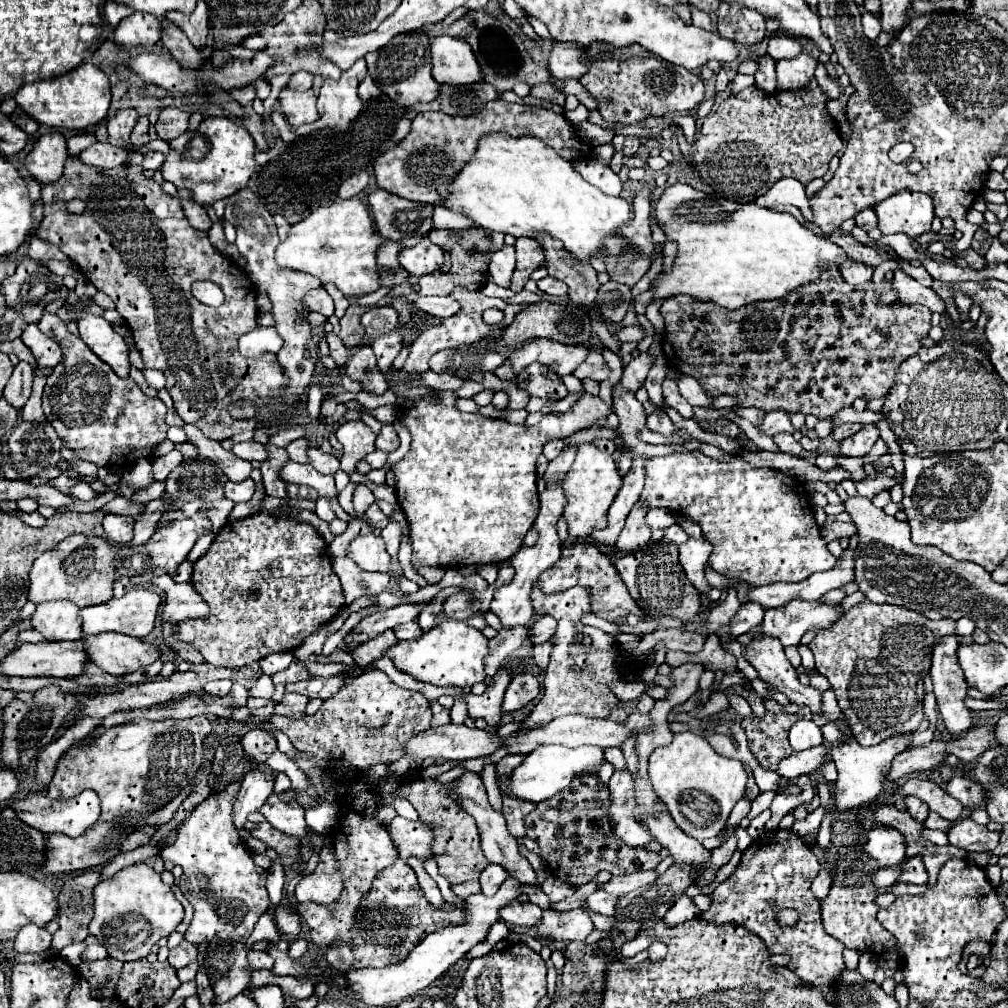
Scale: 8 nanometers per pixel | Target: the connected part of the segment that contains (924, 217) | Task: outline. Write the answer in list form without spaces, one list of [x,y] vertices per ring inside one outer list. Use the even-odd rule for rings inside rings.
[[[913,191],[895,193],[873,209],[879,217],[881,233],[905,233],[911,239],[931,231],[931,221],[935,217],[929,195]]]

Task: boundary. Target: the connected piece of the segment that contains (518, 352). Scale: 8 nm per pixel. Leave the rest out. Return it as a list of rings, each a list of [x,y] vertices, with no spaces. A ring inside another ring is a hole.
[[[531,339],[529,343],[523,343],[515,351],[511,351],[509,361],[515,373],[521,373],[533,361],[541,361],[559,377],[563,377],[573,373],[577,365],[587,357],[587,353],[589,349],[585,345],[565,345],[549,339]]]

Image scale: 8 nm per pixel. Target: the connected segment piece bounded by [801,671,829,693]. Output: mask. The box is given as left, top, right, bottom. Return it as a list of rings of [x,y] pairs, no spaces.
[[[813,671],[813,673],[805,673],[805,675],[801,675],[801,677],[803,677],[803,681],[809,681],[811,685],[815,685],[821,693],[823,693],[825,689],[829,689],[829,681],[827,681],[821,673],[815,673],[815,671]]]

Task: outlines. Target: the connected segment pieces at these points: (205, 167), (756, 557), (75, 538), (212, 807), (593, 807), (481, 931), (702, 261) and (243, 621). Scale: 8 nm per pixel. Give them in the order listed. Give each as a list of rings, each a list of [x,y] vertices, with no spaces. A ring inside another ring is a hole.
[[[207,117],[197,131],[187,131],[169,141],[169,145],[171,153],[161,173],[175,187],[191,189],[193,201],[199,205],[213,205],[217,199],[225,199],[243,189],[255,171],[255,141],[237,119]]]
[[[675,451],[665,457],[651,457],[645,461],[645,487],[639,503],[645,503],[645,507],[665,507],[699,523],[703,537],[713,545],[709,565],[717,573],[725,577],[741,577],[749,585],[769,585],[777,581],[797,583],[817,571],[833,569],[837,563],[827,551],[827,543],[815,523],[803,481],[777,469],[751,467],[741,455],[731,455],[727,461],[717,461],[701,451]]]
[[[71,535],[57,543],[57,547],[43,551],[41,557],[35,559],[29,573],[29,601],[59,601],[71,599],[79,607],[99,605],[113,597],[113,581],[115,581],[115,559],[117,553],[125,549],[121,543],[109,543],[105,537],[97,535]]]
[[[231,783],[223,793],[211,795],[199,803],[179,827],[177,841],[159,853],[163,861],[183,867],[179,889],[195,911],[189,929],[185,931],[189,943],[209,943],[215,937],[247,939],[269,907],[265,889],[267,871],[253,863],[251,851],[243,845],[233,825],[231,805],[237,791],[239,783]]]
[[[577,775],[565,791],[557,793],[553,799],[537,803],[537,807],[527,815],[527,837],[537,839],[541,859],[547,863],[551,875],[579,887],[591,881],[591,877],[601,869],[617,875],[629,875],[643,869],[655,869],[659,865],[657,853],[647,853],[643,847],[627,847],[615,839],[609,829],[609,817],[605,815],[607,799],[609,791],[601,785],[597,775]]]
[[[509,877],[495,895],[487,897],[483,893],[477,895],[469,895],[465,899],[465,923],[461,925],[449,925],[443,929],[437,929],[433,933],[429,933],[421,943],[417,943],[413,947],[413,951],[407,955],[407,959],[399,961],[399,963],[391,963],[383,969],[355,969],[347,973],[347,993],[353,993],[355,997],[363,999],[369,1007],[383,1007],[383,1005],[391,1005],[391,1003],[399,1003],[411,995],[417,995],[421,989],[429,987],[435,979],[439,979],[453,963],[457,963],[473,945],[481,943],[487,933],[489,927],[493,923],[499,921],[499,911],[511,903],[517,901],[521,897],[521,883],[517,881],[517,877]]]
[[[683,183],[669,185],[665,189],[665,193],[655,205],[655,217],[667,239],[675,241],[679,247],[671,273],[665,277],[659,275],[653,281],[653,285],[657,287],[653,297],[659,299],[687,293],[701,301],[713,301],[725,309],[737,309],[753,301],[781,299],[789,291],[799,289],[801,285],[815,283],[821,277],[821,265],[833,263],[841,269],[841,265],[849,261],[849,255],[843,251],[843,247],[831,243],[825,237],[817,237],[811,229],[801,225],[789,213],[775,213],[771,209],[759,207],[757,203],[737,203],[723,197],[713,199],[703,191],[697,191]]]
[[[255,513],[249,515],[245,519],[227,523],[217,537],[213,539],[213,545],[209,547],[209,551],[193,565],[193,579],[191,579],[193,587],[201,593],[201,597],[211,605],[211,615],[205,619],[187,619],[179,623],[179,639],[195,645],[199,649],[199,653],[205,657],[207,663],[215,665],[215,667],[243,667],[249,665],[253,661],[259,661],[263,657],[267,657],[269,653],[279,653],[279,651],[291,651],[295,647],[299,647],[307,635],[311,635],[321,623],[329,621],[331,617],[335,617],[341,607],[343,607],[343,591],[341,591],[341,583],[337,583],[337,575],[333,575],[331,569],[331,553],[329,547],[325,543],[325,539],[317,533],[317,529],[313,529],[309,523],[299,521],[295,515],[291,513],[281,513],[281,515],[273,515],[273,513]]]

